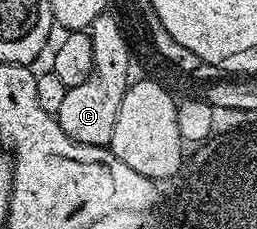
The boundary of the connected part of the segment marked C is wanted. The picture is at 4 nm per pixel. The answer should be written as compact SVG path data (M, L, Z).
M96 20L91 26L90 35L94 46L92 69L86 82L78 82L78 86L69 88L56 120L74 142L103 148L112 143L114 122L118 122L118 106L122 106L122 98L128 89L128 71L133 70L134 59L128 52L128 45L120 40L120 33L112 20Z

